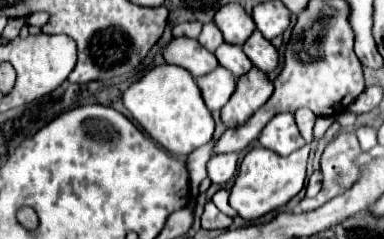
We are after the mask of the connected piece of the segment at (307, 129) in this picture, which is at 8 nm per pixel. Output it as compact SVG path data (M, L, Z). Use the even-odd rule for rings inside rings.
M301 108L301 110L295 112L295 122L297 122L299 132L301 132L301 136L305 138L307 144L313 142L313 126L315 126L315 120L317 120L317 116L311 110L307 110L307 108Z

